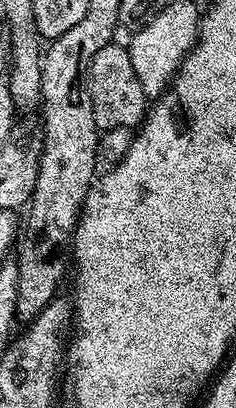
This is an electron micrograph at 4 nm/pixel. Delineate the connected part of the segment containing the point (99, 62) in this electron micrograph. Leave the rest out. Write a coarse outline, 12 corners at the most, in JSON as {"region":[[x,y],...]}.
{"region":[[111,42],[85,65],[95,126],[134,130],[148,98],[129,47]]}

